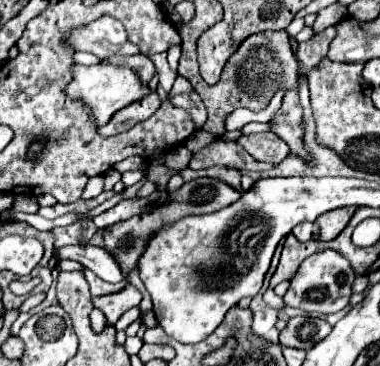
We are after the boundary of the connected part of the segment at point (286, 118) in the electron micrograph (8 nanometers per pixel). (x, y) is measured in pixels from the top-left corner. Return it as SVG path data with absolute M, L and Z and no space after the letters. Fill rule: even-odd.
M297 89L283 97L283 103L275 111L273 121L269 125L271 125L271 131L277 133L291 147L291 151L297 151L297 154L301 155L305 161L309 161L309 156L303 147L301 105L299 105L299 97L297 97Z

